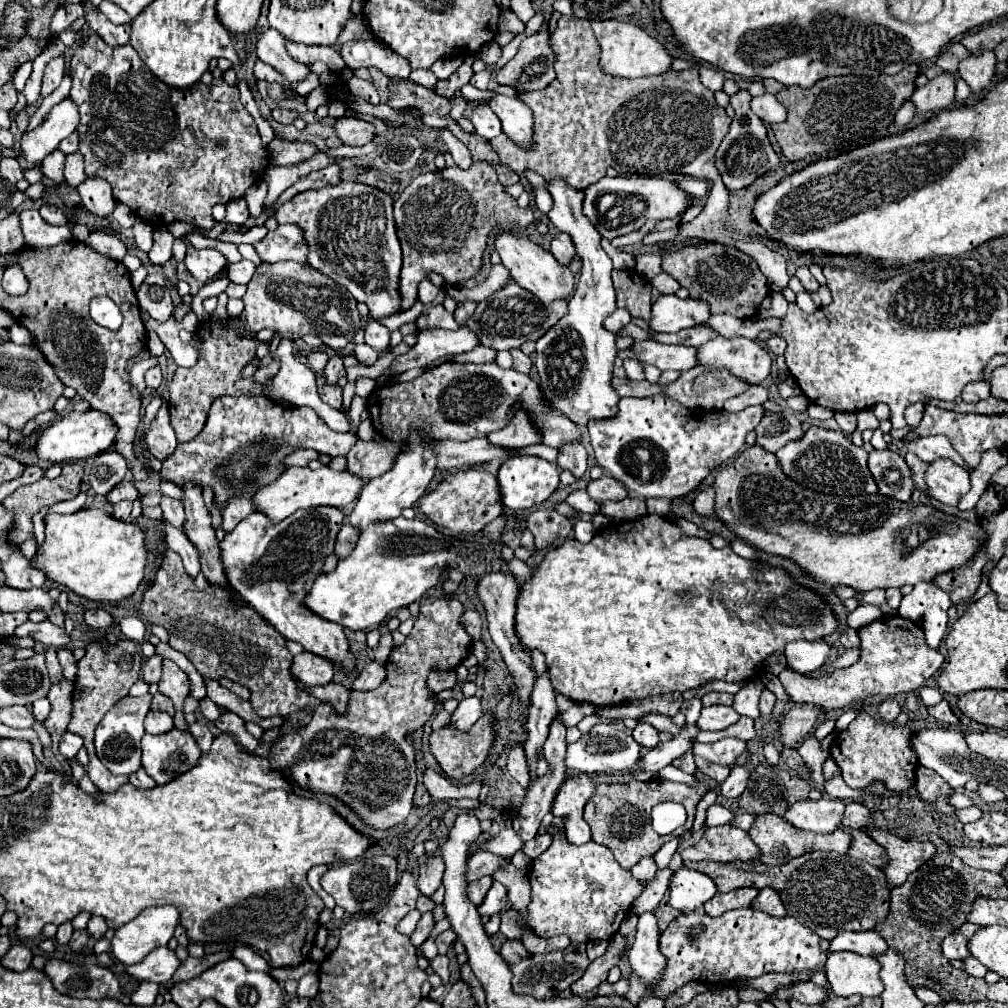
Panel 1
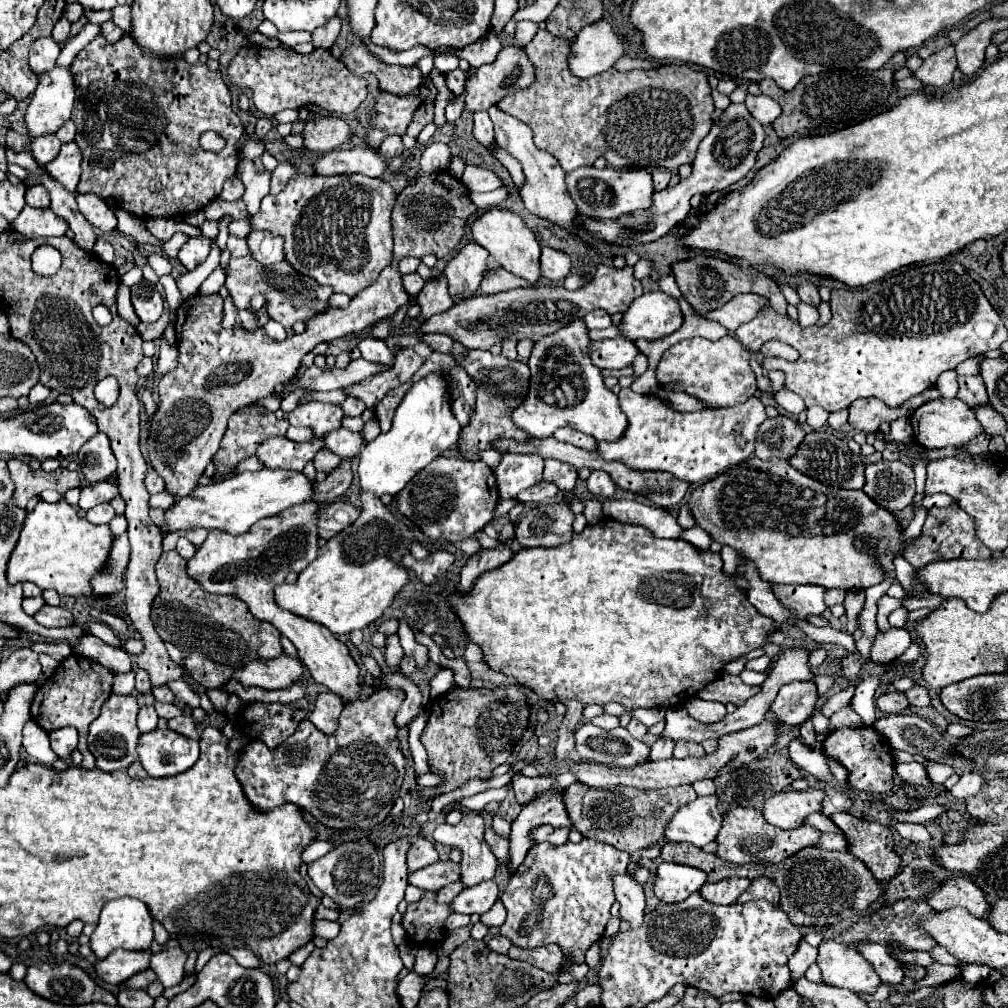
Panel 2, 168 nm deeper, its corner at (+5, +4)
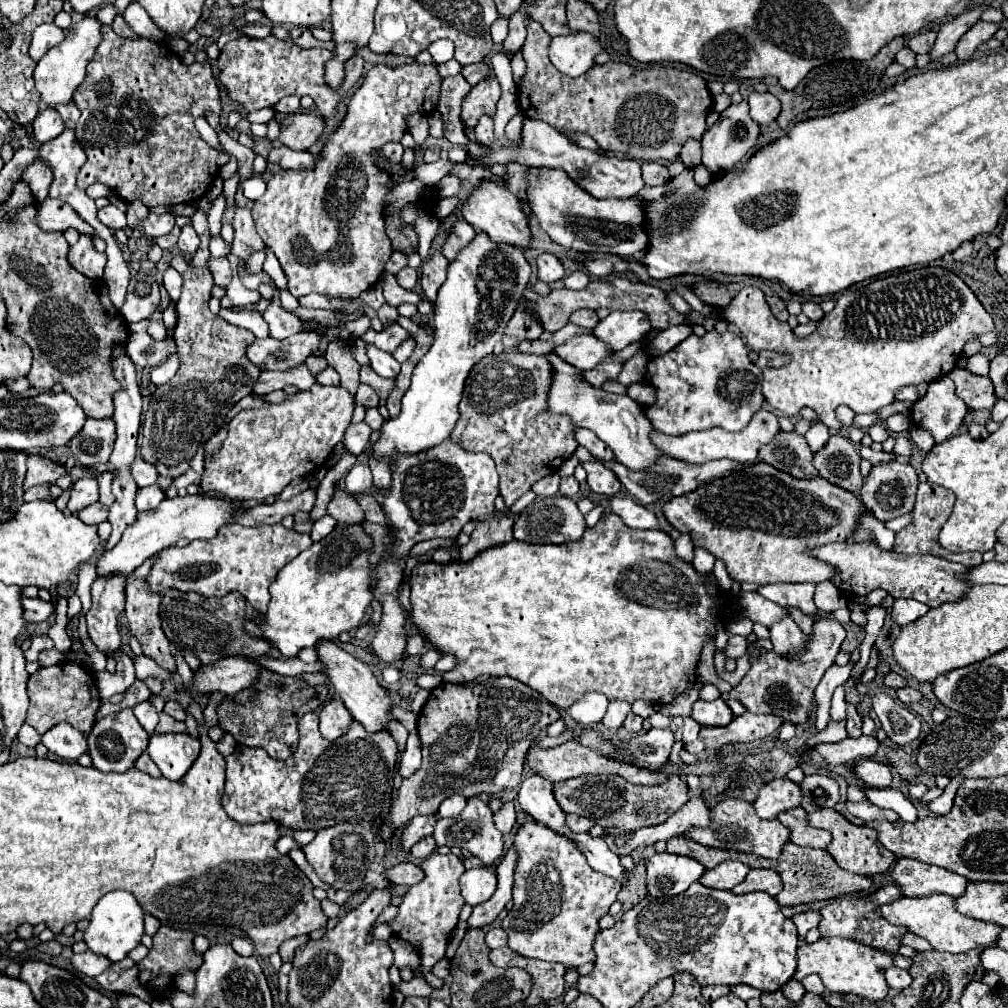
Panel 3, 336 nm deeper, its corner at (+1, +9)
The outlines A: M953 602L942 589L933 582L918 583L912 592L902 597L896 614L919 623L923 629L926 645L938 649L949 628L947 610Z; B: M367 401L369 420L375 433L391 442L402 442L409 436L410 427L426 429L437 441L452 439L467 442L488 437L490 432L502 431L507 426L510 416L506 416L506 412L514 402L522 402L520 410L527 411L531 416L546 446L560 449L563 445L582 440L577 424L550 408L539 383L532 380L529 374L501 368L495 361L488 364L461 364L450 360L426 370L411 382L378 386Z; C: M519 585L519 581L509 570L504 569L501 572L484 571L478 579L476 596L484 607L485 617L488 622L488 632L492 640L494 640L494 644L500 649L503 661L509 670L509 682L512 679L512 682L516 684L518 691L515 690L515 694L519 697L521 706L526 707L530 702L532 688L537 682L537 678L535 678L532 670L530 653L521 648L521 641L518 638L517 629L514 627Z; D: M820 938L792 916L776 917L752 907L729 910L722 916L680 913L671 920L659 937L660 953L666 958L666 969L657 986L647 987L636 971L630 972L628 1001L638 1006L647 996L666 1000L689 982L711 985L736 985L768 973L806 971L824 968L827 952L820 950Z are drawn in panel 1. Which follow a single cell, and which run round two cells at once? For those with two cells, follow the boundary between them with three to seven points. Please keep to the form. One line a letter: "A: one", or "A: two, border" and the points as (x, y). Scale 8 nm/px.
A: one
B: one
C: one
D: one

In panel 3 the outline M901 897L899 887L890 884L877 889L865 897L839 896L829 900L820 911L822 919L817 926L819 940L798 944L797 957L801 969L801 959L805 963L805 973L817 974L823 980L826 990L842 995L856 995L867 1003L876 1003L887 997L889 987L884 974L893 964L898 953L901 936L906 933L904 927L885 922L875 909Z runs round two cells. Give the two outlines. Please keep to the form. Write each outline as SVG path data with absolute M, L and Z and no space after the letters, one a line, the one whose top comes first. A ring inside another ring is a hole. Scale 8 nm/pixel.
M890 884L873 891L873 893L867 893L865 897L857 898L848 895L829 900L829 903L820 910L822 919L817 926L820 938L837 937L851 939L854 942L883 951L891 955L891 958L895 957L896 953L898 953L897 949L901 945L901 936L906 933L906 930L904 927L885 922L885 919L882 919L880 915L875 913L875 909L879 905L889 903L899 899L899 897L901 897L899 887Z
M837 937L819 938L819 940L798 944L797 957L799 957L799 967L801 969L801 959L805 963L805 973L817 974L823 980L826 990L842 995L856 995L863 998L867 1003L876 1003L887 997L889 987L886 983L884 974L888 967L893 964L891 955L879 951L874 947L854 942L851 939Z

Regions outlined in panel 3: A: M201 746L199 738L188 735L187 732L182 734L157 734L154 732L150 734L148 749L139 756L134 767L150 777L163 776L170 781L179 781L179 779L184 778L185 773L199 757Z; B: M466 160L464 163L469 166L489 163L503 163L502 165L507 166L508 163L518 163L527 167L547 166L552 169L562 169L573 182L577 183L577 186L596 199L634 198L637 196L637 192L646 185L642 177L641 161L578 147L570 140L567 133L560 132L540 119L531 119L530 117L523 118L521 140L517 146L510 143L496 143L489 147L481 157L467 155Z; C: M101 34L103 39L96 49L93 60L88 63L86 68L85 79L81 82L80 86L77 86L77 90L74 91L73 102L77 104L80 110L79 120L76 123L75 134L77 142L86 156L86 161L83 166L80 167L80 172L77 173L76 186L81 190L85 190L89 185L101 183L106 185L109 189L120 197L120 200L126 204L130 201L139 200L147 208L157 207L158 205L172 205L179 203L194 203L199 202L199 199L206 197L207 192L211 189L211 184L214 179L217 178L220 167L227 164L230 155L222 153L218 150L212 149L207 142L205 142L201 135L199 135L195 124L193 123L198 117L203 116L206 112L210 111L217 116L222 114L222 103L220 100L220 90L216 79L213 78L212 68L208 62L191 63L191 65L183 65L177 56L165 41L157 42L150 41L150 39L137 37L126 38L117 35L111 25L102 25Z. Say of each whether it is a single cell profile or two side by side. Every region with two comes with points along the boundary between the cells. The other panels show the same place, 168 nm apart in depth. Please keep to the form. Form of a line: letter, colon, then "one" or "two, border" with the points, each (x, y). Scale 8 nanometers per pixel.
A: two, border (147, 751), (147, 754), (162, 775)
B: one
C: one

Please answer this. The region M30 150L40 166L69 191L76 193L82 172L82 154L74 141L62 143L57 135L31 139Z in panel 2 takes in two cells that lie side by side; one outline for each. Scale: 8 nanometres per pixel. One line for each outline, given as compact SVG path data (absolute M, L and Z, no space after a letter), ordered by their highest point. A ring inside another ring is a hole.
M47 135L36 139L31 139L30 150L35 157L35 160L40 166L48 165L53 160L57 159L61 150L62 142L57 138L57 135Z
M74 141L62 143L57 159L45 165L51 177L58 180L69 191L76 193L80 181L82 154Z

